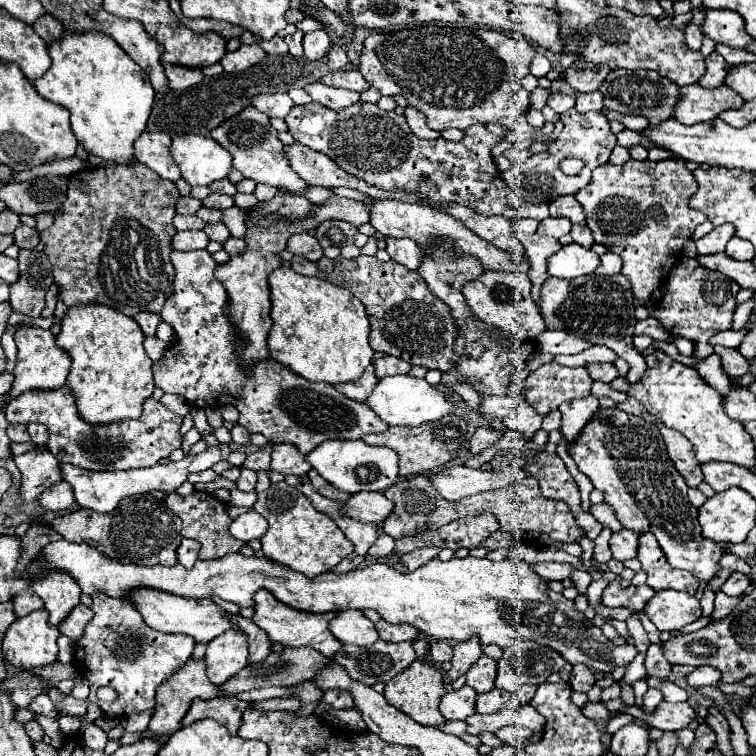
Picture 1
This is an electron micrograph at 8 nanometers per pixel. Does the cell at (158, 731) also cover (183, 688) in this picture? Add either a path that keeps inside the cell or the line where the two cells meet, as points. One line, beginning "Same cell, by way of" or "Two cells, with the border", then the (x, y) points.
Same cell, by way of (174, 709)

